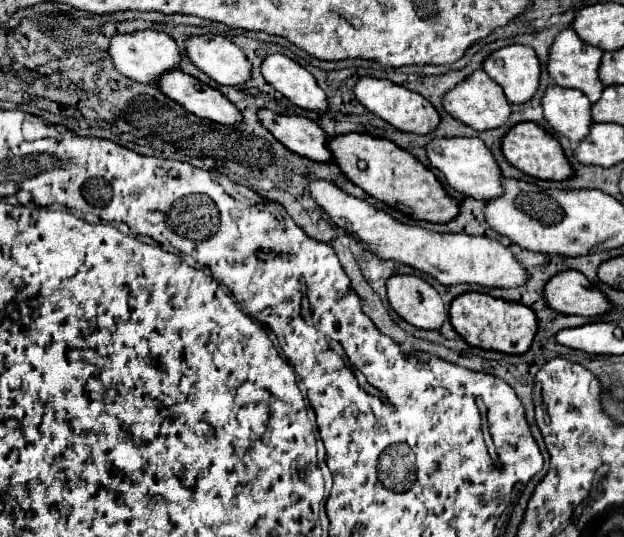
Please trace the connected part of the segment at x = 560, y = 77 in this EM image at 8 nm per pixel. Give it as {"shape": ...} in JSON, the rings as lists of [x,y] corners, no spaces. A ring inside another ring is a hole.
{"shape":[[[566,29],[566,31],[562,31],[562,33],[556,37],[556,41],[554,41],[552,49],[550,49],[548,73],[550,73],[550,77],[554,79],[556,85],[580,89],[592,103],[596,103],[596,101],[600,99],[602,91],[604,91],[604,85],[602,85],[602,81],[600,81],[600,77],[598,77],[598,67],[600,67],[602,53],[604,53],[602,49],[596,49],[596,47],[584,43],[584,41],[576,35],[576,31]]]}

